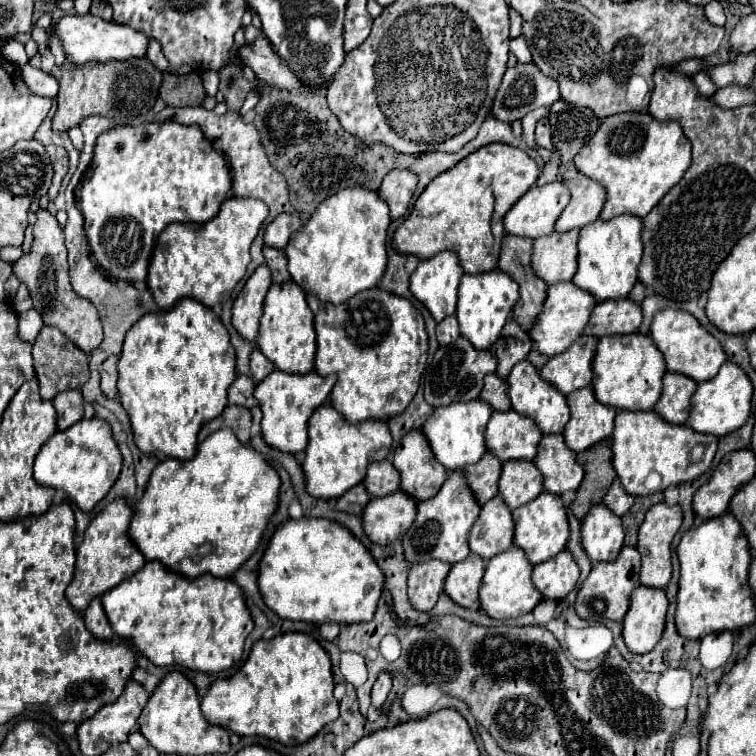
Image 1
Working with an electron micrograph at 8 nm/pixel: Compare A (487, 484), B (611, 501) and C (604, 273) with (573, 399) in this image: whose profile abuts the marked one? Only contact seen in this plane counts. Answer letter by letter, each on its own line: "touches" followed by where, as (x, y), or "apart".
A: apart
B: apart
C: apart

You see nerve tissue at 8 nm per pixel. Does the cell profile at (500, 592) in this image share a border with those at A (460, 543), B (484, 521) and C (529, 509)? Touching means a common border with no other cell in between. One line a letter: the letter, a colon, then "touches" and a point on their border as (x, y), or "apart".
A: apart
B: touches (500, 553)
C: touches (525, 554)

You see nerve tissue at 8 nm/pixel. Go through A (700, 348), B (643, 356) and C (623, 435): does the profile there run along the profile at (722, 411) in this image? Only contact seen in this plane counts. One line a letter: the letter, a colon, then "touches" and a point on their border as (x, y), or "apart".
A: touches (714, 376)
B: apart
C: touches (701, 432)

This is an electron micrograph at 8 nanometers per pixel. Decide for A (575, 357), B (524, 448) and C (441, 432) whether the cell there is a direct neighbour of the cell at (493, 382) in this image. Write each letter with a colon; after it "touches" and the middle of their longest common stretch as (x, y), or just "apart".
A: apart
B: touches (502, 411)
C: touches (486, 403)

